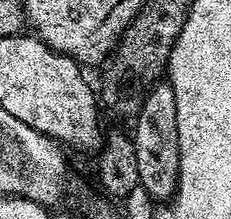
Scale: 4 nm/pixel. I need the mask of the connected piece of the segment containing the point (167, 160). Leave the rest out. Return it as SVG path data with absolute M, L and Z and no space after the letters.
M167 82L153 84L148 92L146 102L142 102L142 110L134 117L133 128L130 128L132 145L136 151L138 162L138 178L140 186L155 202L168 202L176 195L176 187L180 181L180 151L178 150L178 102L174 102L174 90Z

